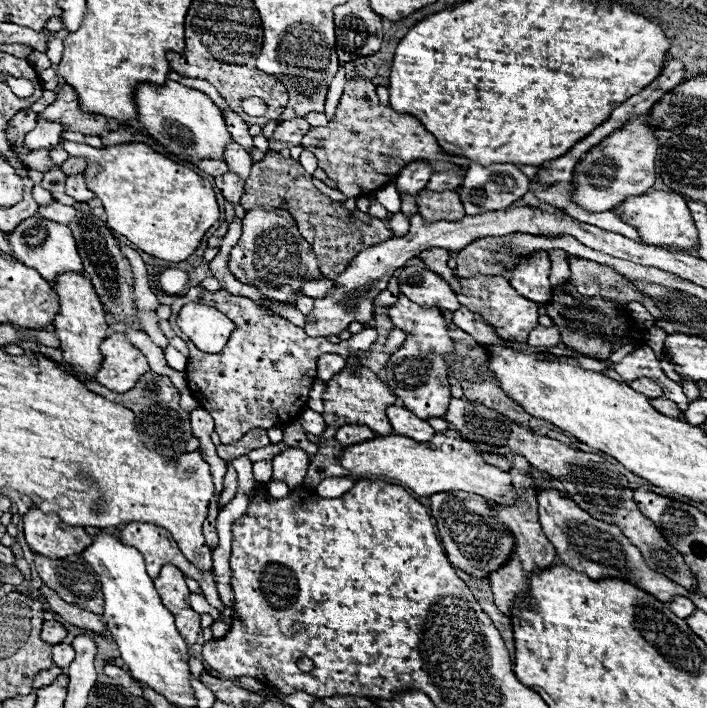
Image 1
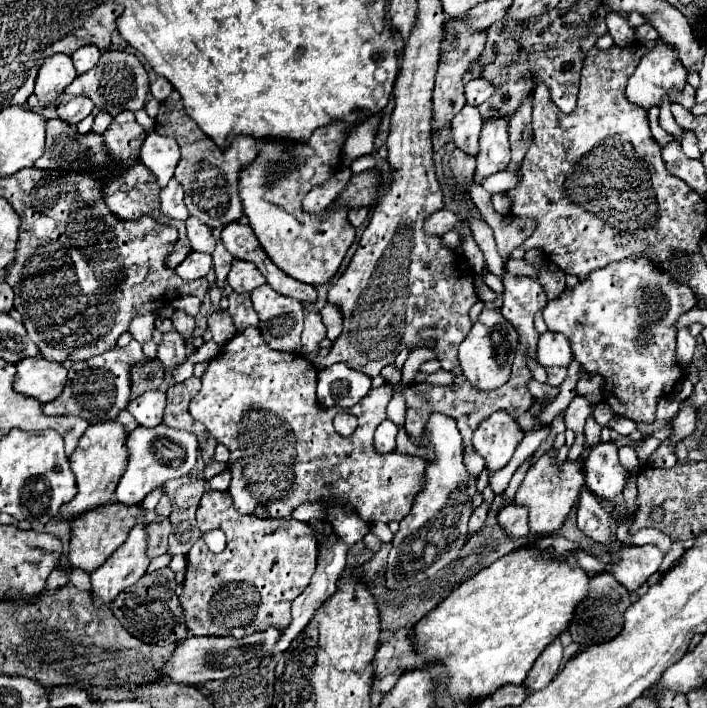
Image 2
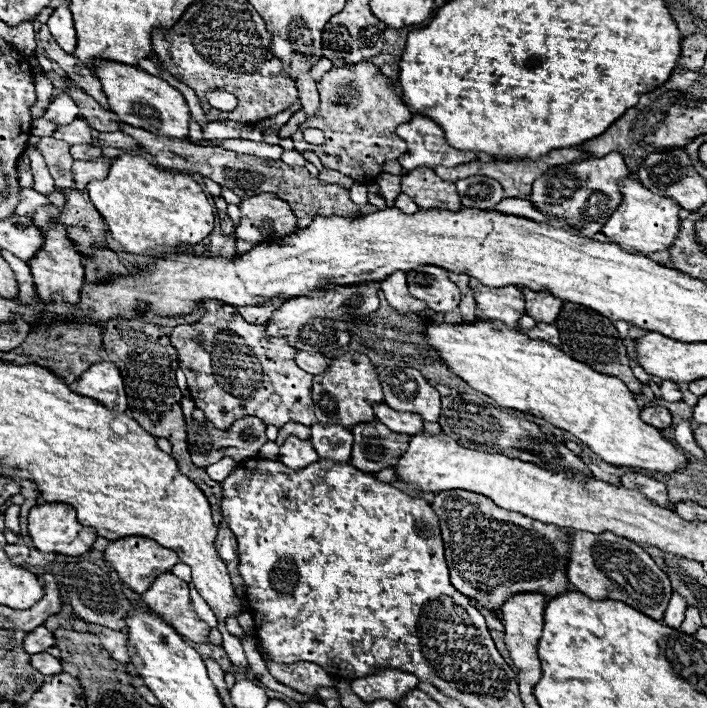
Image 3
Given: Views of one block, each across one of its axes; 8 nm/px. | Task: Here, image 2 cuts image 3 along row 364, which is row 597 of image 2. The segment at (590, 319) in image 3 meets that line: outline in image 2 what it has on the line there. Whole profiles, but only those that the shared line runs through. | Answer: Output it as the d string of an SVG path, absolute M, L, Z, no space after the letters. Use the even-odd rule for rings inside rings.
M598 574L590 580L590 596L578 606L576 616L568 628L572 640L582 646L598 644L598 642L608 642L610 638L616 638L622 632L622 618L626 608L632 604L630 592L610 574Z

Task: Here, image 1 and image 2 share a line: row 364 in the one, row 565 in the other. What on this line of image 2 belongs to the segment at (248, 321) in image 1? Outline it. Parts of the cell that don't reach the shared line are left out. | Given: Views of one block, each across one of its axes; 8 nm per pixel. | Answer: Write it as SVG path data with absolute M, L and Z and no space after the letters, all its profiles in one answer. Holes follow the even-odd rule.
M208 490L198 506L196 512L200 532L208 532L214 528L224 530L228 544L220 554L208 550L204 540L200 538L192 550L188 552L188 566L186 566L186 580L184 580L184 594L180 596L180 604L184 610L186 626L192 636L232 636L244 638L258 630L268 630L270 626L284 632L290 626L290 606L292 600L302 594L302 590L310 584L310 578L316 570L316 556L318 556L318 542L314 530L306 522L290 520L260 520L254 514L238 514L234 510L230 492L216 492Z

